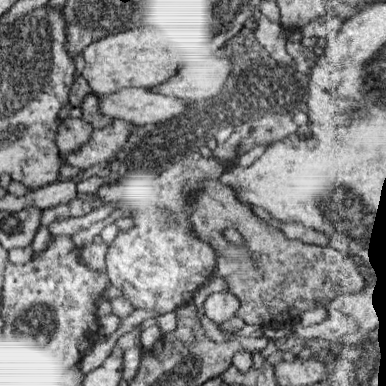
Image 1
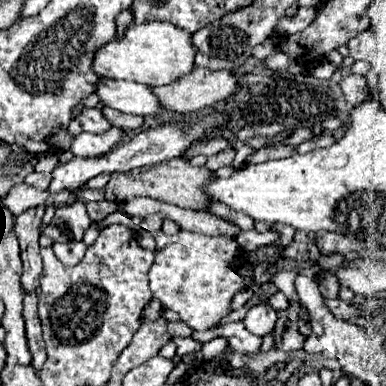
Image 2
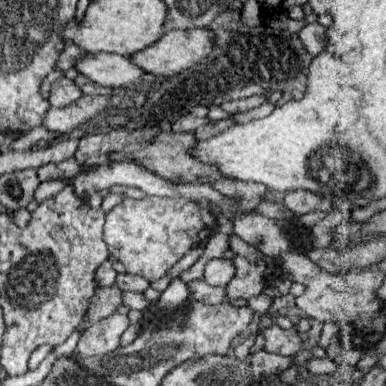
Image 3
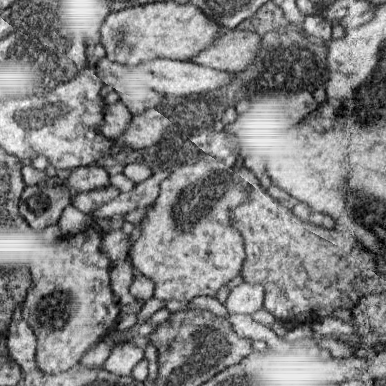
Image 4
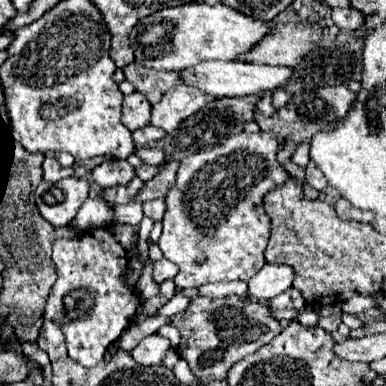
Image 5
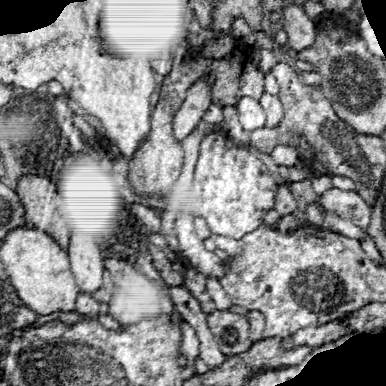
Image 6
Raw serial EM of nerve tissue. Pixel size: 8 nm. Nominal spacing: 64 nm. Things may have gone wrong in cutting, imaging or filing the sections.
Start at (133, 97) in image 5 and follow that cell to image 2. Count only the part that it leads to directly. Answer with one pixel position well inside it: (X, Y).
(93, 119)

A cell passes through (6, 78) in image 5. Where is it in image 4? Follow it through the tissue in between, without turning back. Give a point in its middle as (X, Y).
(42, 96)

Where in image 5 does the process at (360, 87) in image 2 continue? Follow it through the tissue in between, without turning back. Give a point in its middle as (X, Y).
(349, 18)

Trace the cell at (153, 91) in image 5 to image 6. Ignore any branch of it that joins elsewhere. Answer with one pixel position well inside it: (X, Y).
(103, 294)

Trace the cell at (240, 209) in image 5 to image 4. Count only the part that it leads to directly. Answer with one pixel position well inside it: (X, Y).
(187, 246)

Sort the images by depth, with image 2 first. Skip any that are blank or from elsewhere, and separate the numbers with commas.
2, 3, 6, 1, 4, 5

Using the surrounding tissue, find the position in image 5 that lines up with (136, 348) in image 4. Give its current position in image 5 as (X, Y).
(163, 336)

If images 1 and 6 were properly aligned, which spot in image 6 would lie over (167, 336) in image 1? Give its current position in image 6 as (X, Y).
(294, 157)

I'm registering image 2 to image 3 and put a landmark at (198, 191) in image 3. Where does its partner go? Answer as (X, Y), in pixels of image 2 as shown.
(228, 228)

